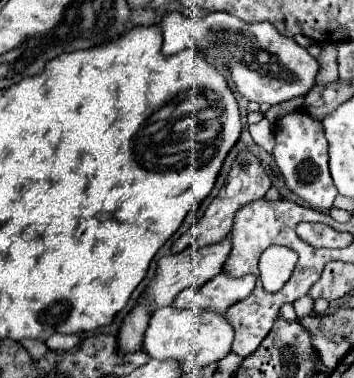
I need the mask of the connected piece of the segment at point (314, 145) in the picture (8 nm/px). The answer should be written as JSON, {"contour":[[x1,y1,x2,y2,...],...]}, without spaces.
{"contour":[[297,109,294,113,284,115,276,127,276,145,272,149,272,159,282,175,286,187,296,193,302,201,306,201,314,209,330,209,334,197,338,195,330,171,328,171,328,141,324,137,322,123,312,119,306,111]]}

